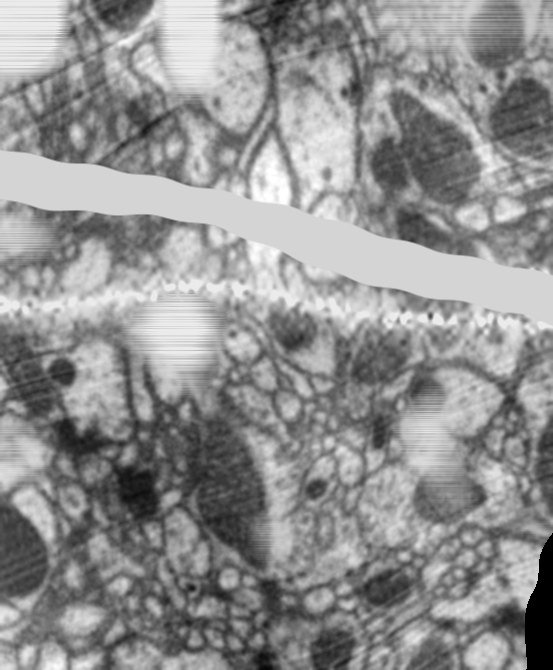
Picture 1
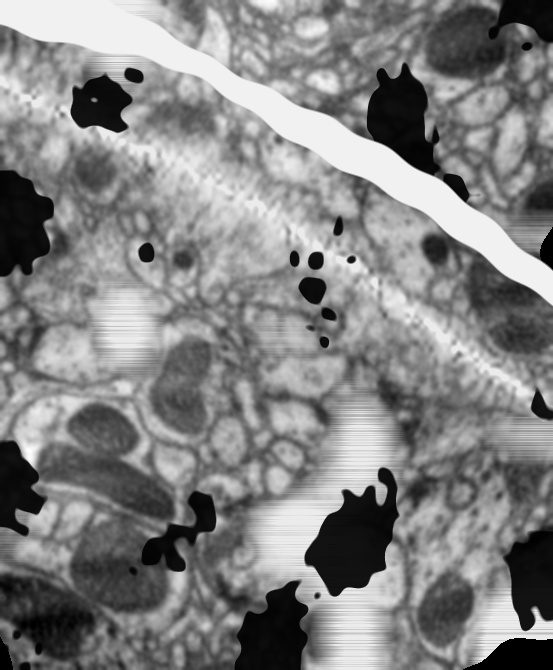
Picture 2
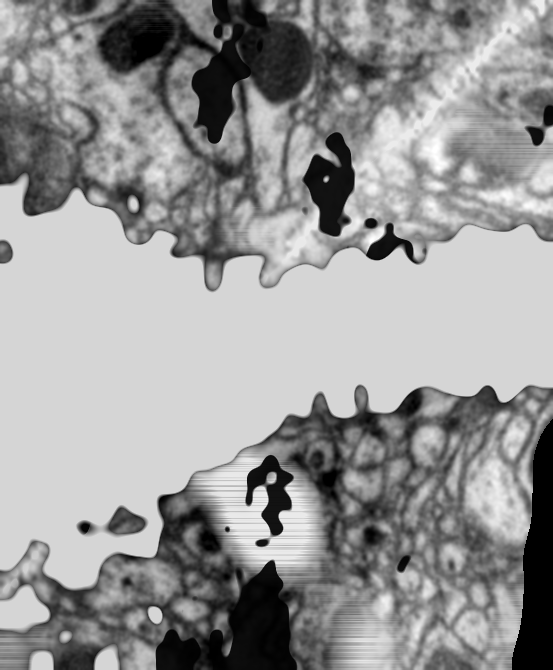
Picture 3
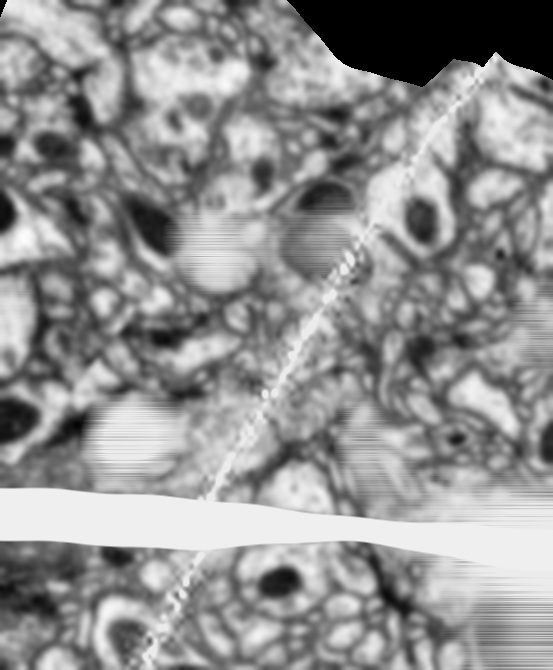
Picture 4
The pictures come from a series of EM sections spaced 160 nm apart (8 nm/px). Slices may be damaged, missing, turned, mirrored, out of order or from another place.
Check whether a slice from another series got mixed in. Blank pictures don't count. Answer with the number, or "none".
none

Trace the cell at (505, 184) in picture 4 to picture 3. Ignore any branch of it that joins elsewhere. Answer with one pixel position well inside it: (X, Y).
(428, 443)

